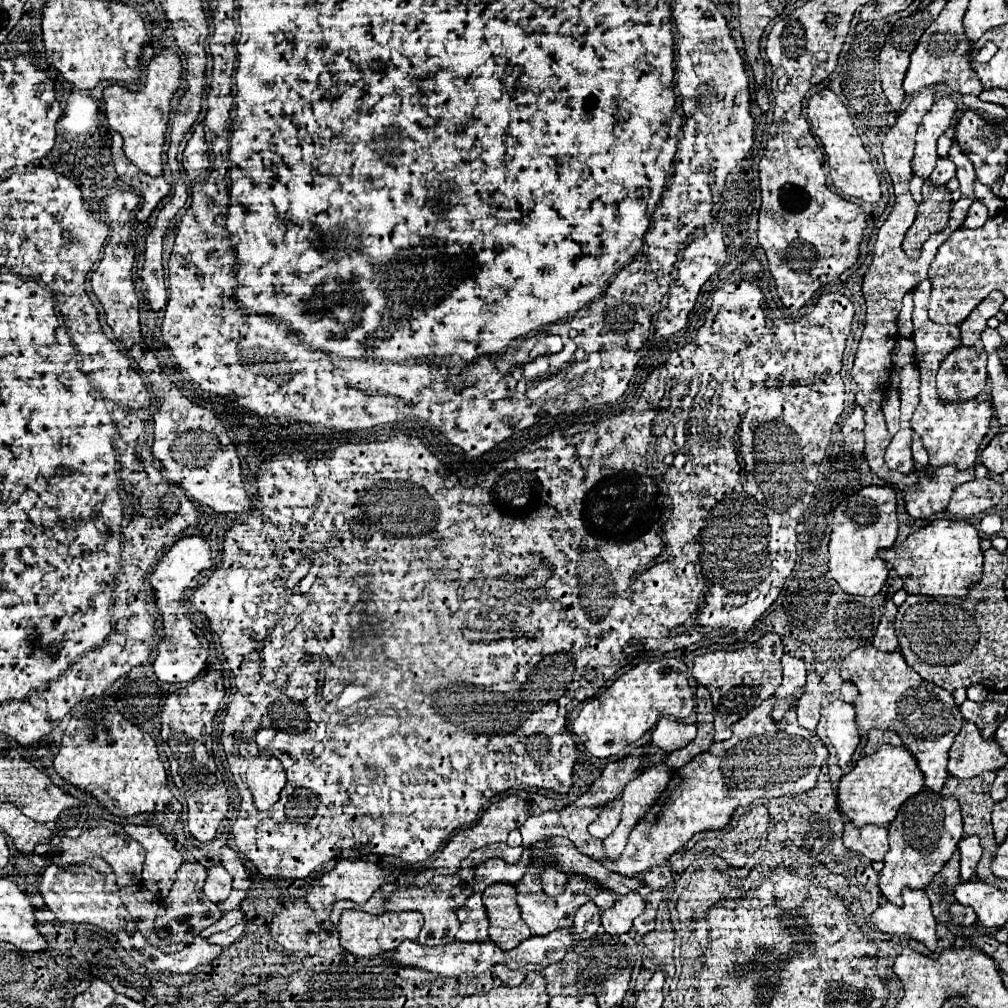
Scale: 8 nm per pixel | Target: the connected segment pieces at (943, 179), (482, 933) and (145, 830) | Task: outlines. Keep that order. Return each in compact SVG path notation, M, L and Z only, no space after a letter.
M939 157L937 165L935 165L935 169L933 169L933 173L931 173L929 179L935 185L945 185L951 177L955 177L955 165L953 165L953 161L949 161L947 157Z
M459 909L457 911L461 929L457 931L457 941L467 941L467 943L481 943L487 939L487 913L469 913L469 909Z
M123 825L125 833L139 841L145 847L145 863L143 863L143 885L153 891L157 897L165 897L175 881L175 873L181 867L183 859L179 849L175 849L165 835L155 827L145 825Z

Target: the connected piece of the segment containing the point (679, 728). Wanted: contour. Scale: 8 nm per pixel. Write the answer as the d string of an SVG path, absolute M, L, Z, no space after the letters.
M661 719L657 723L657 729L653 731L651 741L665 751L675 751L679 747L685 747L689 741L693 741L695 733L697 733L697 727L693 723Z

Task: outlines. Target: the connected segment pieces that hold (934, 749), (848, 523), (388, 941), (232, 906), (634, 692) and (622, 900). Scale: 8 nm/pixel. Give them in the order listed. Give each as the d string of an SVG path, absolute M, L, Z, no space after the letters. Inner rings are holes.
M863 645L851 651L843 659L841 677L853 681L859 689L857 717L861 723L861 747L871 727L893 729L901 735L905 747L917 757L919 769L925 773L925 785L933 791L941 791L949 771L947 753L961 731L963 717L949 691L921 679L903 659L899 651L883 653L873 645ZM919 701L925 701L919 705Z
M867 485L855 495L849 495L839 503L839 517L831 531L829 541L829 571L845 593L851 595L875 595L881 591L887 579L885 561L877 557L877 551L891 547L897 537L897 495L889 485Z
M343 911L339 921L339 939L341 947L351 951L355 957L377 957L387 949L395 949L403 939L415 941L421 931L421 913L417 911L401 911L401 913L383 913L383 915L369 915L365 911Z
M231 891L231 895L229 895L225 901L221 901L217 907L221 909L221 913L235 911L235 909L239 909L239 903L241 903L245 897L247 897L245 891Z
M663 657L663 661L649 663L645 661L631 667L579 711L573 721L573 733L593 757L613 757L631 741L637 741L653 729L661 717L687 719L693 711L693 689L689 687L685 671L685 663L675 657Z
M625 893L621 895L613 907L605 909L601 915L601 925L605 933L611 935L619 935L619 933L627 933L633 927L633 919L637 915L641 915L645 909L645 901L639 893Z

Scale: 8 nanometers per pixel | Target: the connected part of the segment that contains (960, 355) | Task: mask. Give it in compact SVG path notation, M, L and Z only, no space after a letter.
M981 341L973 347L959 345L939 365L937 393L941 403L975 399L987 383L987 353Z

